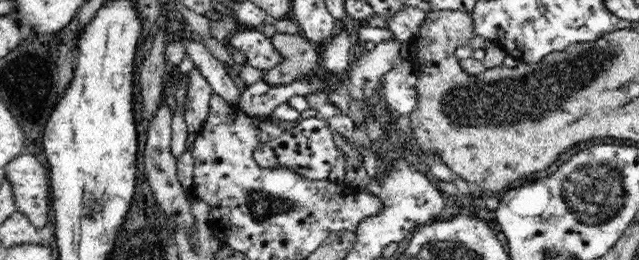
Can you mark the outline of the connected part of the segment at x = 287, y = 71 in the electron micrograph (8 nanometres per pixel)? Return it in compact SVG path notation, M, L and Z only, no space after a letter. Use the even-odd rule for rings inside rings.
M277 33L266 42L269 46L276 48L276 51L279 51L278 65L263 72L262 80L267 84L271 86L289 84L291 81L298 80L301 77L318 71L321 55L320 49L306 40L301 33L297 35Z

